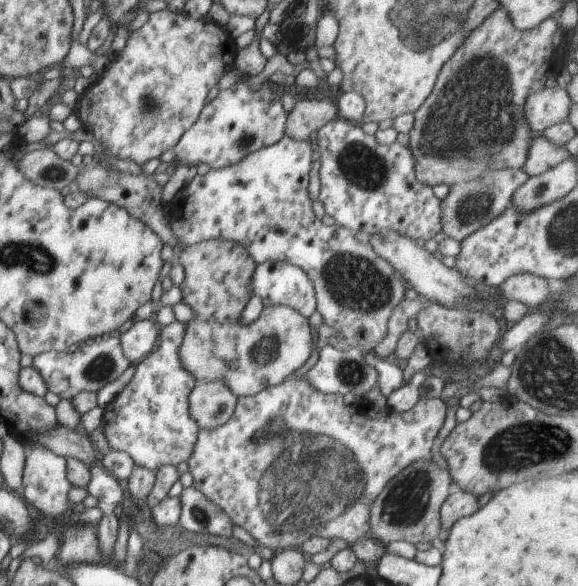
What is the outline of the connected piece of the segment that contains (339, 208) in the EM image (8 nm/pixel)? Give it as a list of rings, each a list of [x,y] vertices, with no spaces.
[[[337,118],[332,120],[332,122],[326,123],[317,134],[318,146],[320,151],[320,194],[319,200],[325,205],[326,214],[330,214],[334,218],[336,225],[342,228],[347,228],[348,230],[356,233],[359,230],[365,231],[373,235],[381,230],[396,230],[398,234],[405,234],[406,238],[412,238],[412,240],[423,240],[427,241],[430,238],[434,238],[438,232],[442,230],[442,201],[436,197],[436,194],[432,191],[431,186],[426,186],[422,182],[418,182],[416,178],[415,170],[415,158],[411,147],[407,147],[398,143],[398,141],[392,144],[378,144],[374,135],[366,134],[362,129],[361,124],[354,123],[353,121],[347,121],[346,119]]]

